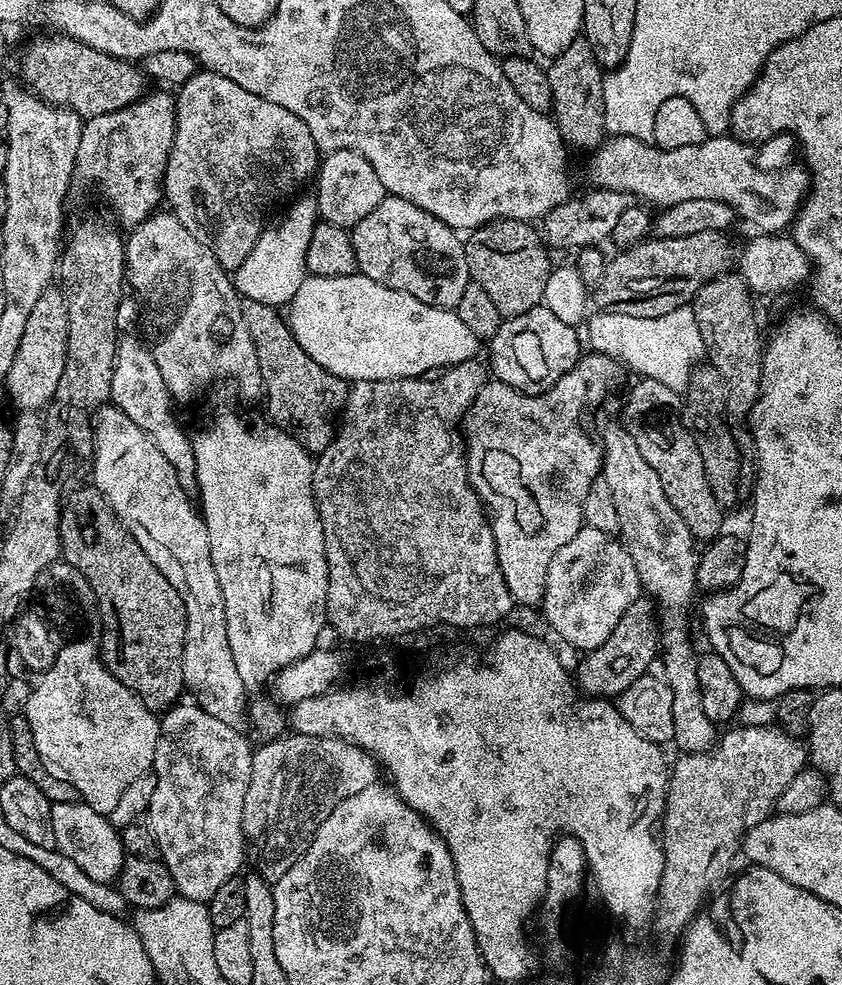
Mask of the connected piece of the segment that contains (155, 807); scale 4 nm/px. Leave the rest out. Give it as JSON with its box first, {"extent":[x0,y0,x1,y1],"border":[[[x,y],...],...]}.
{"extent":[146,702,254,902],"border":[[[177,702],[173,704],[167,712],[159,717],[160,733],[158,734],[158,746],[154,750],[154,762],[152,763],[152,772],[156,778],[156,785],[154,786],[154,798],[150,798],[150,806],[146,813],[146,823],[150,834],[154,834],[154,842],[160,851],[159,859],[163,860],[165,866],[170,870],[173,889],[183,899],[207,902],[210,898],[214,898],[214,894],[225,882],[237,879],[239,872],[236,871],[244,864],[246,841],[242,830],[242,806],[246,802],[246,790],[250,790],[250,770],[252,769],[254,748],[253,745],[248,745],[247,738],[243,736],[245,733],[241,729],[214,718],[214,714],[202,710],[199,704],[195,702],[184,703]]]}

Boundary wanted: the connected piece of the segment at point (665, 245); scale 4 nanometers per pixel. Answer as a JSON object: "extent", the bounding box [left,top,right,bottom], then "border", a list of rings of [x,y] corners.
{"extent":[594,232,738,318],"border":[[[723,232],[690,234],[686,238],[648,238],[627,250],[617,251],[620,253],[605,263],[602,278],[594,285],[595,307],[610,314],[630,314],[630,318],[658,318],[662,314],[670,314],[670,310],[689,307],[706,282],[733,271],[738,260],[738,248],[728,238]]]}

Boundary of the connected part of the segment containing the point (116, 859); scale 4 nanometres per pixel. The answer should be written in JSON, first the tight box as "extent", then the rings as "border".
{"extent":[52,802,126,884],"border":[[[62,802],[52,806],[52,825],[56,851],[66,854],[66,858],[74,858],[74,862],[78,862],[78,867],[84,873],[90,874],[94,882],[112,884],[119,877],[126,853],[121,833],[108,816],[98,814],[98,810],[83,802]]]}

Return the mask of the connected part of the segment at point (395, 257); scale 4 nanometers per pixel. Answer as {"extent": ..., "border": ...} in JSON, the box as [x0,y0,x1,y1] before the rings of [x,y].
{"extent":[351,195,470,310],"border":[[[385,195],[382,202],[378,202],[378,206],[374,206],[374,210],[370,210],[370,214],[366,214],[366,218],[362,218],[362,222],[358,222],[351,230],[352,245],[354,246],[354,254],[356,255],[356,267],[366,278],[374,278],[374,282],[382,282],[391,288],[402,290],[406,294],[414,294],[414,298],[418,298],[418,302],[426,302],[435,308],[450,308],[455,310],[458,301],[462,299],[462,293],[466,291],[466,286],[470,282],[468,275],[468,263],[466,262],[466,250],[464,249],[465,241],[459,240],[457,229],[446,226],[446,222],[442,222],[438,218],[434,218],[434,214],[430,214],[426,210],[422,210],[418,206],[414,206],[406,198],[398,198],[397,196]]]}

